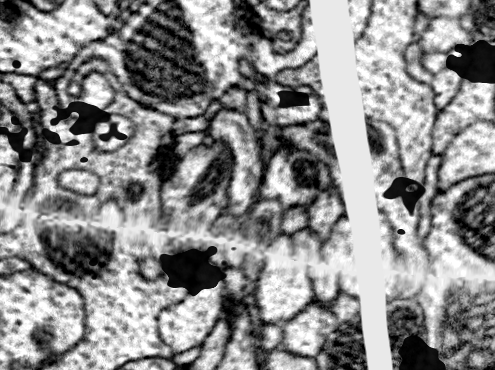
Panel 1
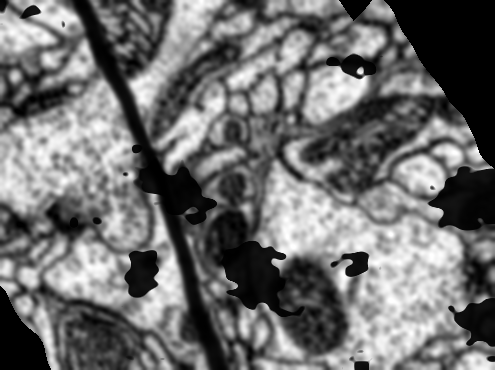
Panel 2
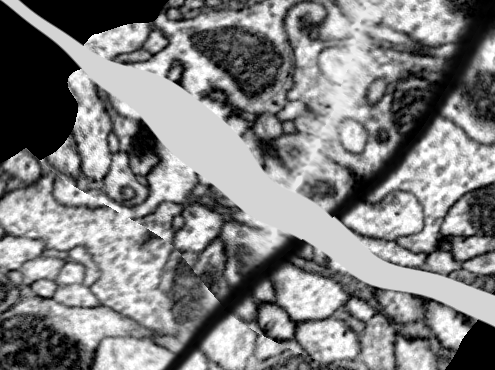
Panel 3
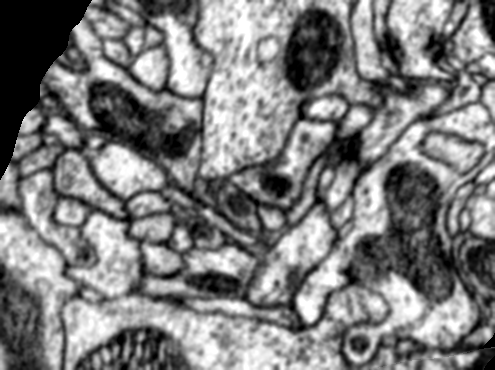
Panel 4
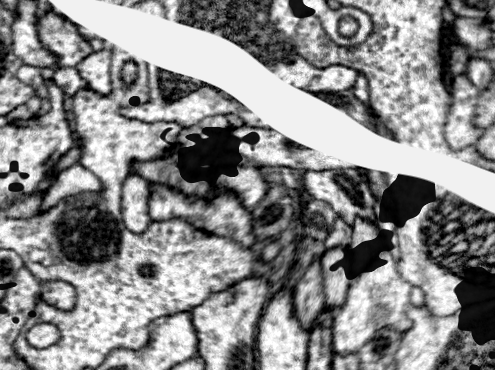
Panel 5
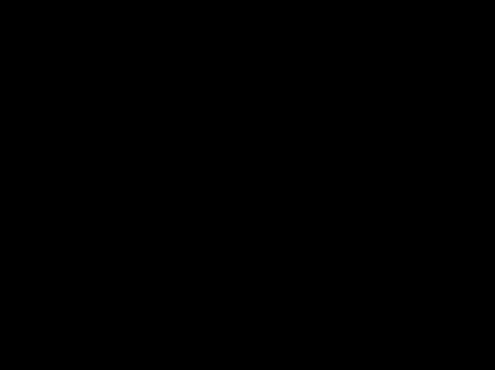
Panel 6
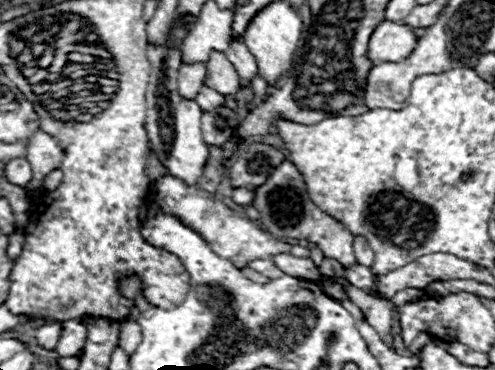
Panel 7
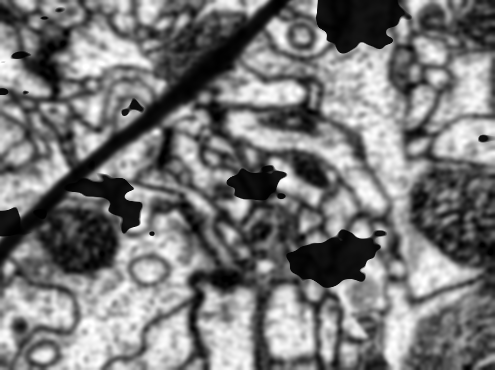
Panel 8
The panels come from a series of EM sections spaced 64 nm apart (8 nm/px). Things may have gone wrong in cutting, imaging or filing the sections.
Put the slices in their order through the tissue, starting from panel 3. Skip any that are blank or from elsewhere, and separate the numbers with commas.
3, 1, 8, 5, 4, 7, 2

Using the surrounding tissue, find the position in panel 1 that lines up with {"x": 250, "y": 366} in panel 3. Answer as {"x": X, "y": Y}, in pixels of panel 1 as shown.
{"x": 397, "y": 294}

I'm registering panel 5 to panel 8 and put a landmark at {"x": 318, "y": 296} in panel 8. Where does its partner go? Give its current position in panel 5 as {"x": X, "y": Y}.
{"x": 314, "y": 299}

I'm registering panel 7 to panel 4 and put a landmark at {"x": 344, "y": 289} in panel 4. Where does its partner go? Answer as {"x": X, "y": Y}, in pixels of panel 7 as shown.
{"x": 182, "y": 270}

